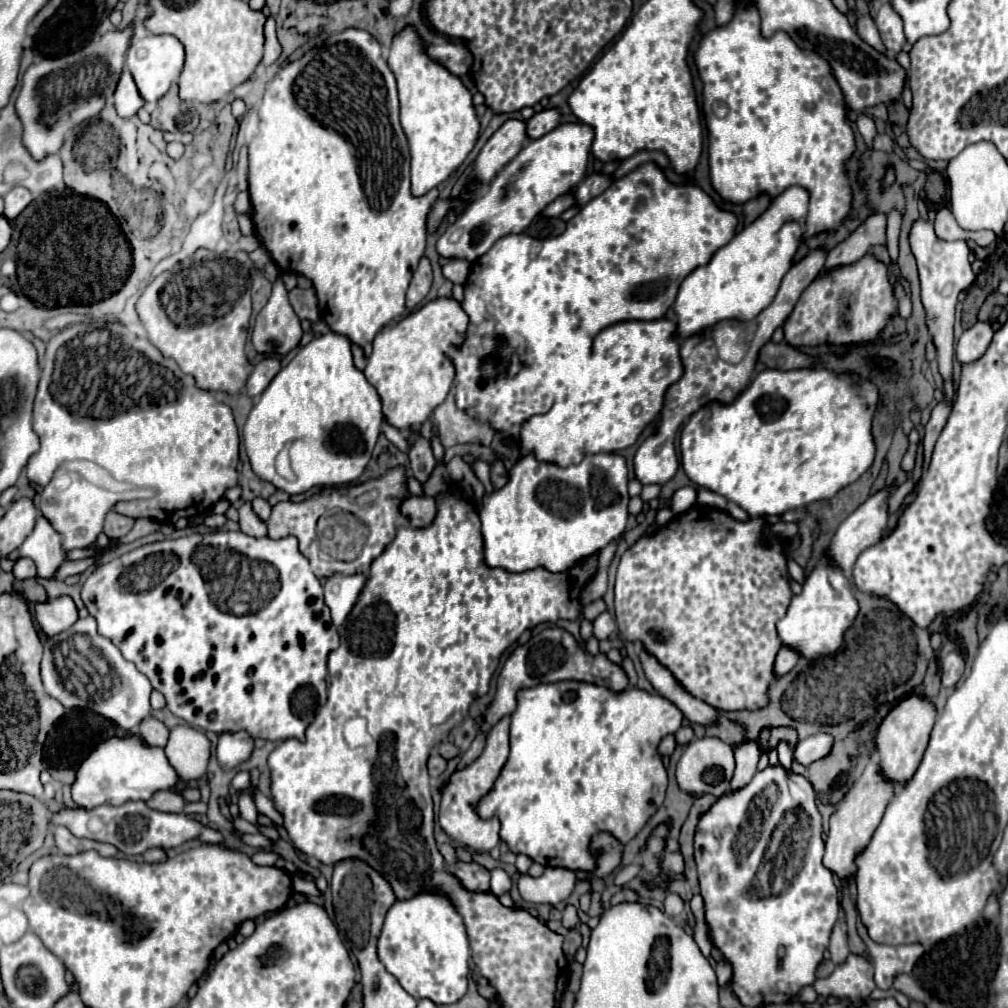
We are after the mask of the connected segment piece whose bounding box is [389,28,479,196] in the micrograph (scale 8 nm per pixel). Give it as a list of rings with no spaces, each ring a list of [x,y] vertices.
[[[405,28],[393,38],[389,66],[397,78],[399,120],[411,152],[411,194],[423,196],[463,164],[477,142],[479,118],[473,108],[471,92],[459,78],[453,78],[453,74],[441,70],[437,62],[425,58],[425,46],[413,28]]]

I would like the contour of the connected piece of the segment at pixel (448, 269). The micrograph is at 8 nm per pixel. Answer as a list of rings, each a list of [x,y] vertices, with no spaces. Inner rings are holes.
[[[453,260],[453,262],[447,262],[443,266],[443,276],[447,280],[451,280],[453,284],[465,284],[465,278],[469,276],[469,262],[465,260]]]

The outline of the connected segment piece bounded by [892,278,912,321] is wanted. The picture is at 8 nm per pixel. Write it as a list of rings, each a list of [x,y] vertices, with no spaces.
[[[892,278],[892,281],[895,287],[896,297],[898,299],[899,315],[906,321],[912,314],[912,303],[906,296],[906,293],[899,281],[894,278]]]

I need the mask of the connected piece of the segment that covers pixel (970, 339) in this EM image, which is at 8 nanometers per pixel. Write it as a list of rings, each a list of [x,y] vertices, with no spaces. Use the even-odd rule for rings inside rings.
[[[977,322],[965,330],[955,344],[955,360],[959,364],[971,364],[979,360],[993,340],[993,328],[987,322]]]

